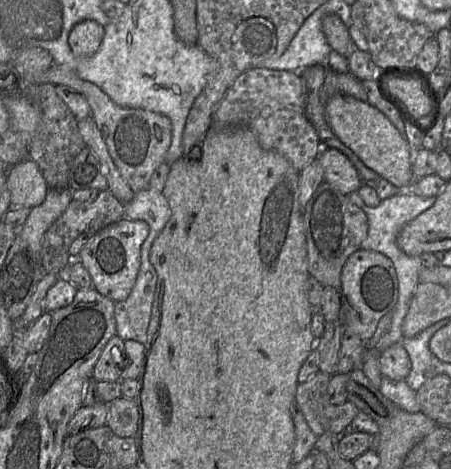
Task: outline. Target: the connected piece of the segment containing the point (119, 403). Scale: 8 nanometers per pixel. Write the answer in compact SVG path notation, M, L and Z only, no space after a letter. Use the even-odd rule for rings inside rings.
M120 397L108 404L106 425L119 437L135 437L138 431L139 409L135 399Z

